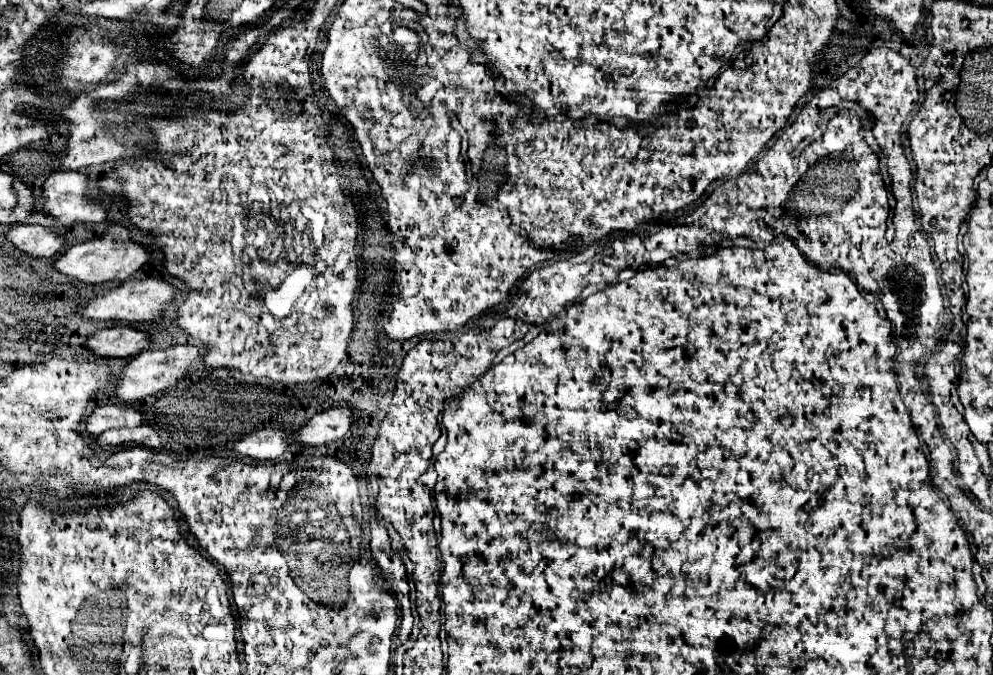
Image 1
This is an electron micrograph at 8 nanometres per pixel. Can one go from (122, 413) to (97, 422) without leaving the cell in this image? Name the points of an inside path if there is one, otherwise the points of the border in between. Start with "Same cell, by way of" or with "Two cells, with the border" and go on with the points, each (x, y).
Same cell, by way of (112, 422)

